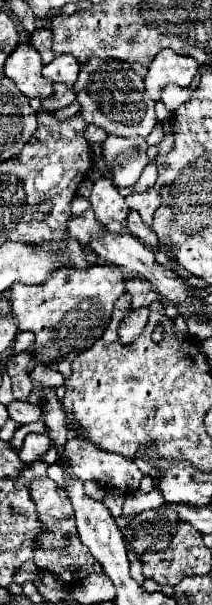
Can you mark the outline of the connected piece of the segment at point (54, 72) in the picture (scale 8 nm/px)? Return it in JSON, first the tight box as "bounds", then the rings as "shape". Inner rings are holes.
{"bounds":[43,54,81,86],"shape":[[[59,54],[55,56],[45,68],[43,76],[51,82],[65,82],[67,86],[73,86],[77,82],[77,74],[81,70],[81,64],[71,54]]]}

